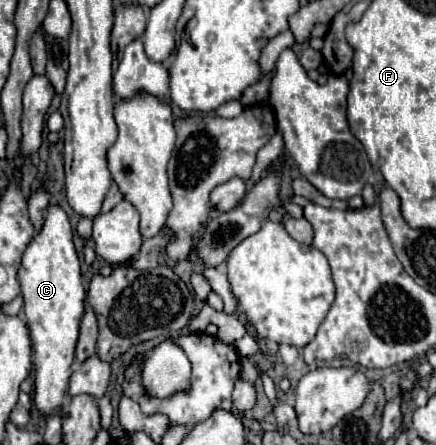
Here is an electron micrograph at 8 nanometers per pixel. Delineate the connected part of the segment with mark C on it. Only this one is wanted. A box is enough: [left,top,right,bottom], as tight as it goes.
[17,207,85,413]

